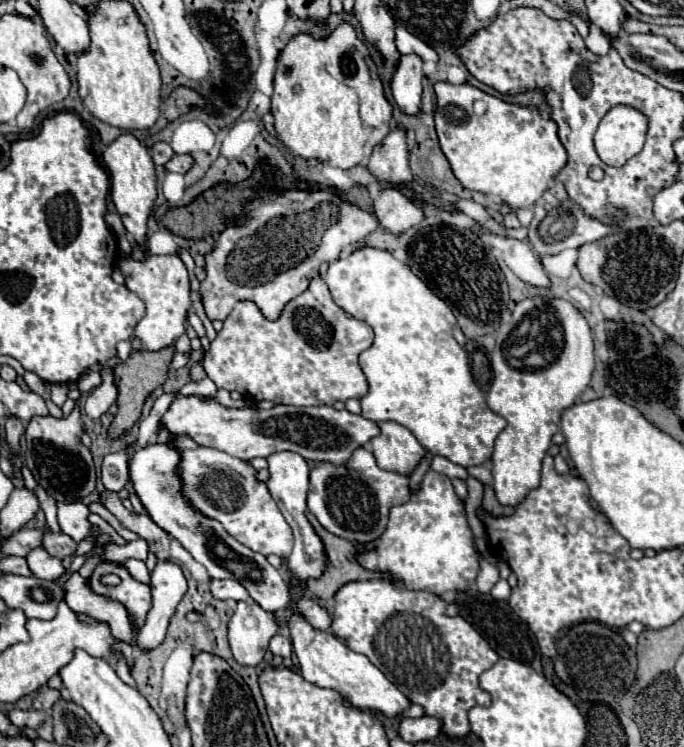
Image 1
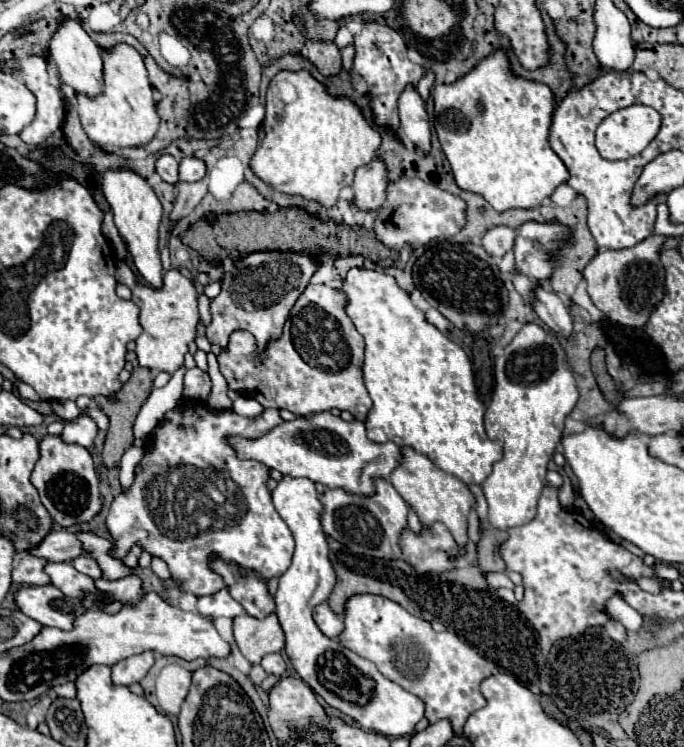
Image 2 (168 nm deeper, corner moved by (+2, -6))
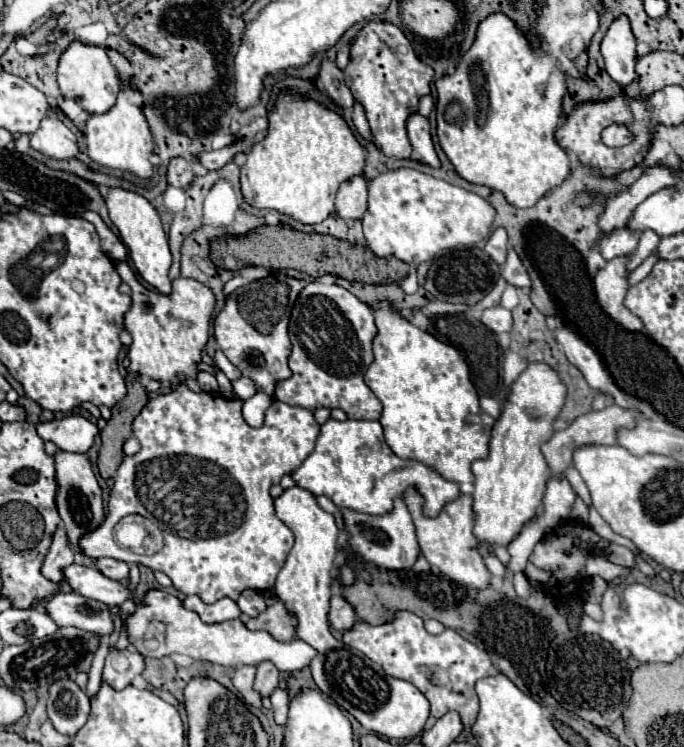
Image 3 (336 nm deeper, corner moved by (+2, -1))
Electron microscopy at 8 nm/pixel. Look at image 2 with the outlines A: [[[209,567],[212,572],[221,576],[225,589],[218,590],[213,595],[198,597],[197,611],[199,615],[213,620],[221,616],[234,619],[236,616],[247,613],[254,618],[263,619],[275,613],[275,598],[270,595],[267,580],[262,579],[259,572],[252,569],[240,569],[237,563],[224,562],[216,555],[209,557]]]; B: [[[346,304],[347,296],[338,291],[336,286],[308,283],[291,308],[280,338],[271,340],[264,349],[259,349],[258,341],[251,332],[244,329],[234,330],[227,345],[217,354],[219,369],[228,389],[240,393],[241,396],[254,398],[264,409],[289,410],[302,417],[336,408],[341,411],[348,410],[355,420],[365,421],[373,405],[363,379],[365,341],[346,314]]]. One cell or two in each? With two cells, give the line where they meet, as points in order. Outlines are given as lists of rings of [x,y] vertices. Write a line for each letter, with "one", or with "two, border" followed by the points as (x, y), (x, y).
A: two, border (225, 588), (236, 600), (245, 612)
B: one

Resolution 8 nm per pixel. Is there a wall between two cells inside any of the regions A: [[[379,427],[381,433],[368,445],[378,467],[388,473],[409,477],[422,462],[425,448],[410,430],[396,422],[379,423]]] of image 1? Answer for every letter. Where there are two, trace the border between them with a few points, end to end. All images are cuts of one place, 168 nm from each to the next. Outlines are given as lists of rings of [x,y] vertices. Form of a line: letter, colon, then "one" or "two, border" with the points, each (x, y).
A: one

